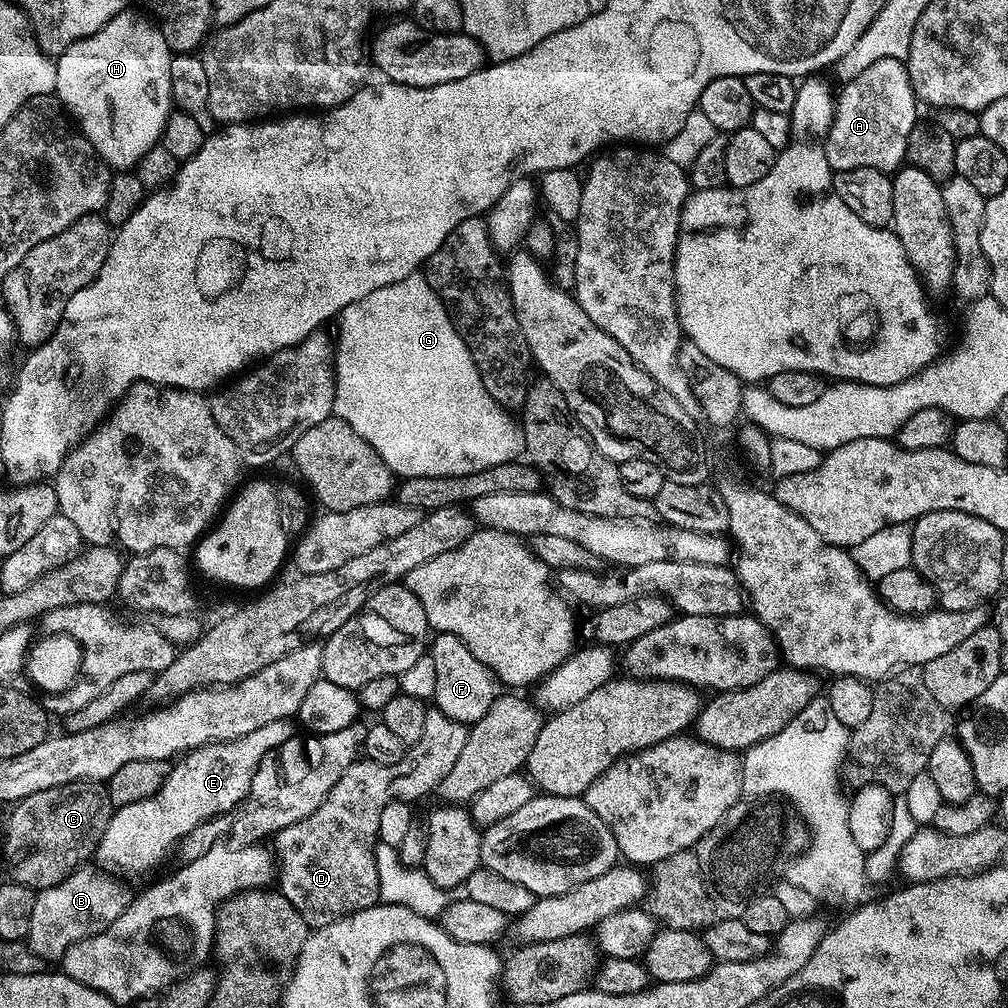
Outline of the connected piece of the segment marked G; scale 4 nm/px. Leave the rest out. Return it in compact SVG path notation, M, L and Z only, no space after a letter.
M413 274L402 278L402 282L391 284L390 286L382 286L378 290L374 290L374 294L366 294L366 298L362 298L358 302L354 302L350 306L346 306L344 311L338 317L338 325L336 336L334 332L334 381L336 383L336 393L334 394L334 404L332 410L337 420L345 420L354 430L354 434L358 434L373 450L378 454L378 458L382 458L382 462L386 462L386 466L397 477L403 478L406 476L461 476L462 474L474 474L474 470L486 470L490 466L502 466L506 462L517 459L524 452L524 433L521 427L511 420L509 411L501 406L498 402L494 402L494 398L490 398L490 394L486 390L486 386L482 386L482 374L478 370L478 366L474 362L474 358L470 354L470 350L466 346L464 339L460 337L460 331L456 328L456 324L452 321L451 315L447 306L441 302L435 290L428 284L427 275Z

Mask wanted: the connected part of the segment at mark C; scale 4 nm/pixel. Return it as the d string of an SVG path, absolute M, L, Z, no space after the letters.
M75 780L69 784L59 784L50 790L38 790L15 801L11 808L8 825L4 828L4 868L8 871L6 876L9 881L33 890L54 886L85 862L91 861L113 814L107 787L95 780Z

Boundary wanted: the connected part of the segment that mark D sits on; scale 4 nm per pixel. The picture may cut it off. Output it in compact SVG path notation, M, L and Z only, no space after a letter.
M429 707L422 738L405 751L401 760L379 764L367 758L357 759L314 813L276 833L279 893L298 910L309 929L366 910L381 899L374 846L382 810L397 794L413 798L435 790L458 762L468 729L469 725L450 718L441 708Z

